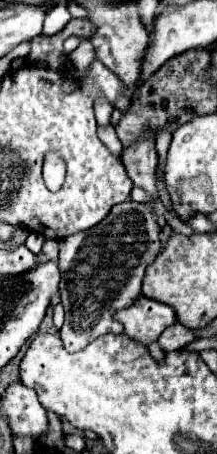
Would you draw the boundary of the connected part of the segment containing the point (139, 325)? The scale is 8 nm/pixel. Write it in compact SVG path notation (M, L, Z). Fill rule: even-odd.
M139 297L139 303L135 303L135 307L129 307L127 311L119 311L119 315L115 315L115 319L119 319L119 323L123 323L125 333L141 343L143 347L149 347L153 341L157 341L157 337L171 325L177 325L177 315L171 307L147 299L147 297Z

